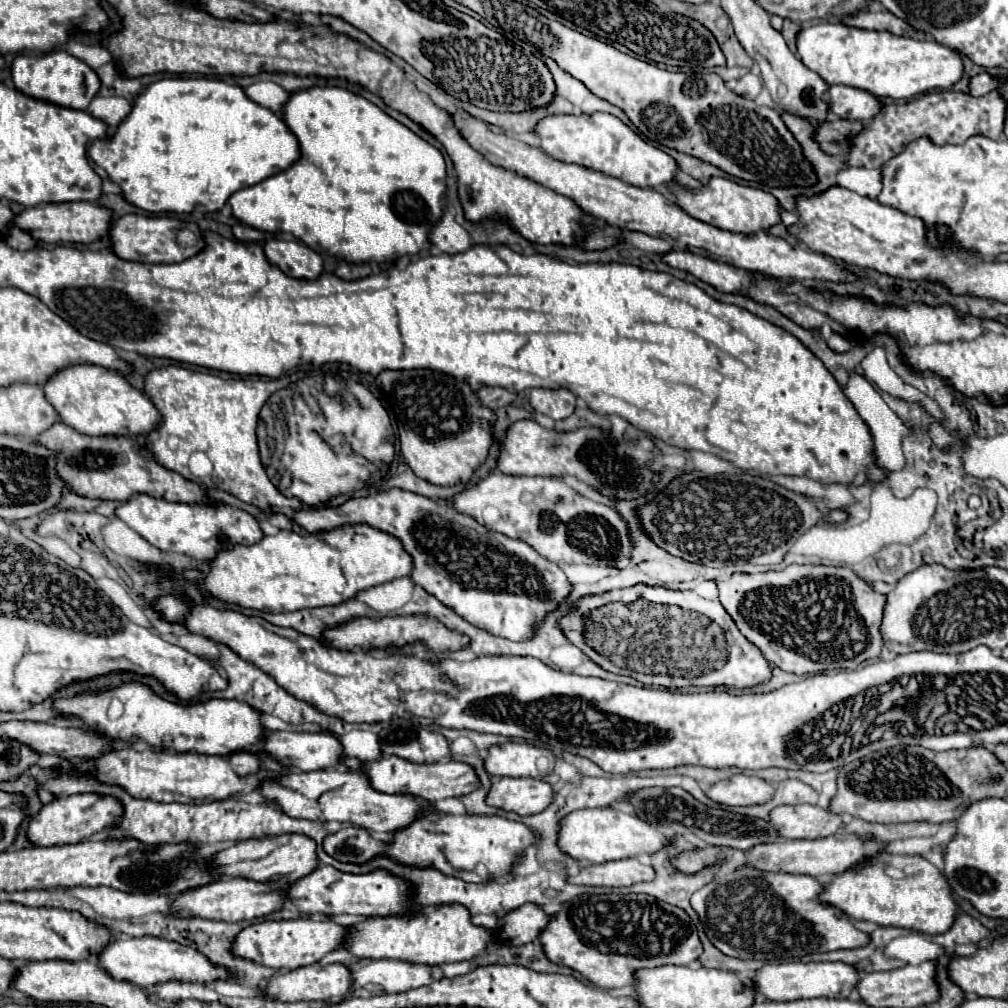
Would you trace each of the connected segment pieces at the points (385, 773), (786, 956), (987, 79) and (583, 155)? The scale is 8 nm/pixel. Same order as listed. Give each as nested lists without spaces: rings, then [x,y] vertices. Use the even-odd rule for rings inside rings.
[[[384,756],[380,762],[374,764],[364,764],[368,778],[372,782],[372,788],[388,794],[396,792],[410,792],[416,796],[422,796],[426,800],[432,800],[434,809],[443,813],[466,814],[468,813],[463,803],[458,797],[466,796],[480,788],[480,778],[476,776],[476,770],[466,764],[466,762],[456,762],[456,760],[444,760],[444,762],[434,762],[434,764],[414,764],[408,760],[402,760],[398,756]]]
[[[742,868],[732,874],[720,874],[694,892],[692,906],[712,944],[734,958],[792,960],[818,952],[866,946],[870,934],[854,928],[840,908],[822,902],[820,892],[824,892],[824,884],[806,874]]]
[[[988,72],[976,74],[976,76],[970,78],[970,94],[972,94],[972,96],[984,96],[984,94],[996,90],[998,84],[1000,84],[1000,82],[994,80],[992,74],[988,74]]]
[[[596,112],[594,116],[548,116],[542,122],[538,122],[536,134],[542,140],[542,150],[560,162],[598,170],[606,176],[618,178],[638,188],[672,186],[676,182],[676,160],[664,150],[642,140],[634,130],[630,130],[622,120],[618,120],[612,114]]]

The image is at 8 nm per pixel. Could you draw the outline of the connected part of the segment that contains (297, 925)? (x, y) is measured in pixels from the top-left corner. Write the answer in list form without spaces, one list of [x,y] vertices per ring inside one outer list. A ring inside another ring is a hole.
[[[300,918],[300,920],[280,920],[280,922],[262,922],[252,924],[244,928],[234,942],[234,954],[248,958],[256,964],[264,964],[270,968],[284,968],[294,970],[300,966],[310,966],[322,960],[328,952],[344,948],[348,938],[348,928],[340,926],[336,922],[320,922],[312,918]]]

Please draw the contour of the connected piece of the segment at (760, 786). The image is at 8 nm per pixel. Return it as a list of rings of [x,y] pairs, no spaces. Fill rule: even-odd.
[[[734,774],[714,784],[706,794],[708,798],[724,806],[752,806],[772,800],[774,786],[758,776]]]

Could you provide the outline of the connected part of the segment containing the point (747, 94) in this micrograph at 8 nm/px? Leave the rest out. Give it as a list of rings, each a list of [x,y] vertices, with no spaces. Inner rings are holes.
[[[752,72],[742,76],[738,80],[738,86],[734,88],[736,94],[740,94],[744,98],[750,98],[750,100],[754,100],[760,94],[760,90],[762,90],[762,78],[758,74],[752,74]]]

